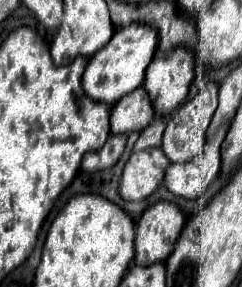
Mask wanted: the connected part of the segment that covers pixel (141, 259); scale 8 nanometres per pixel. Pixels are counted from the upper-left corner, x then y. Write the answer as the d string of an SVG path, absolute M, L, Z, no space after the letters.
M156 202L150 206L136 226L134 264L152 266L166 262L184 228L184 214L172 202Z

